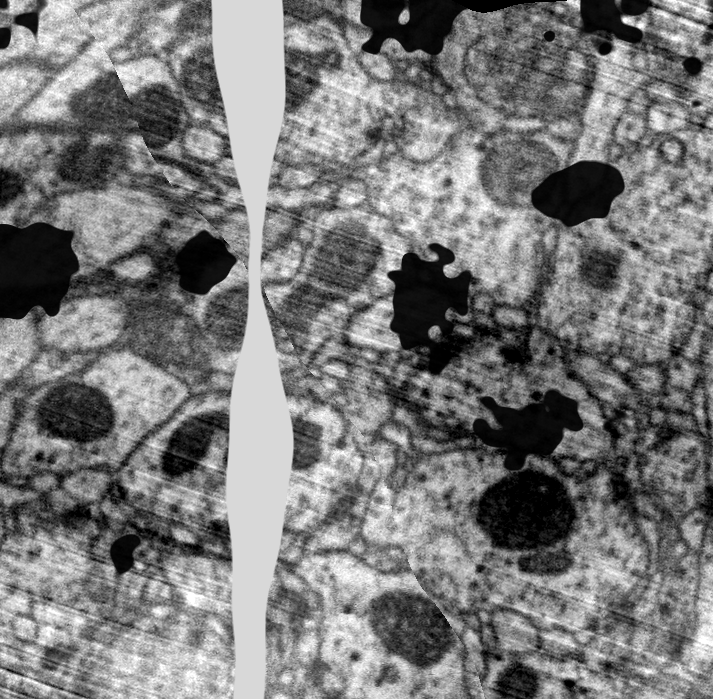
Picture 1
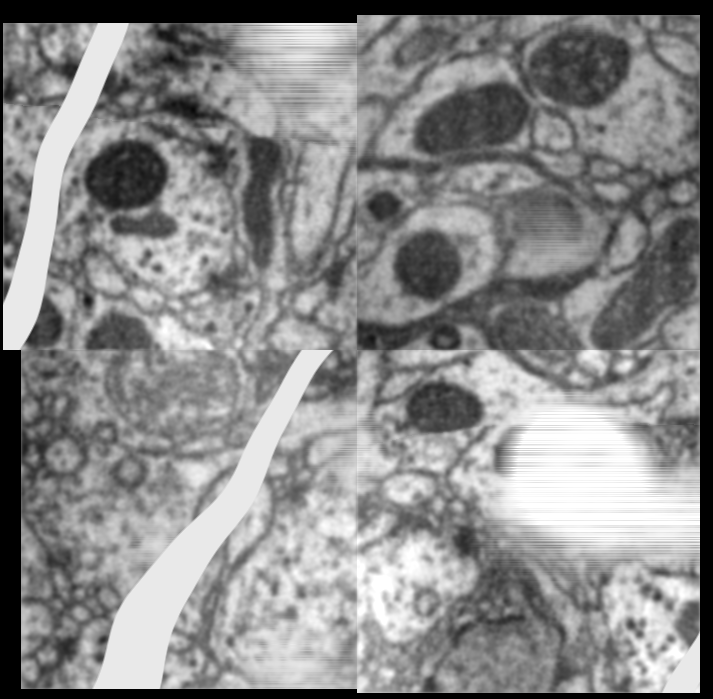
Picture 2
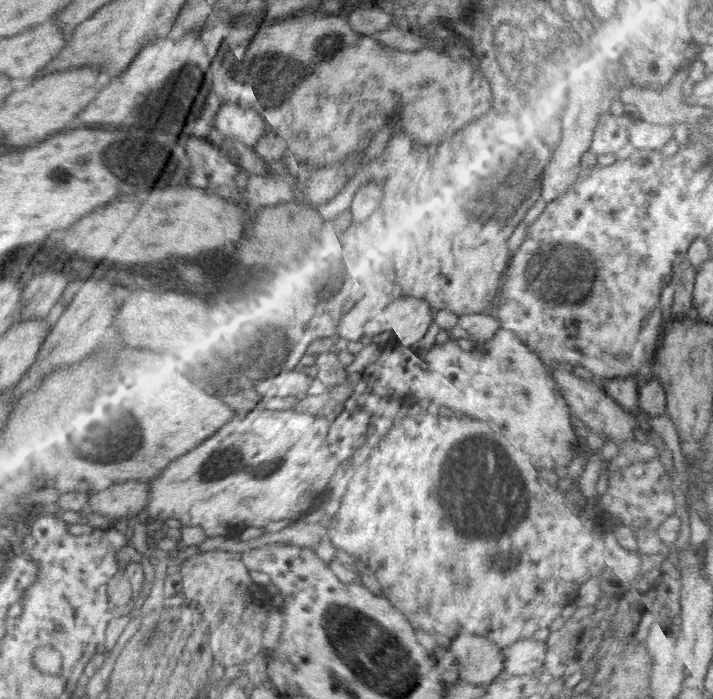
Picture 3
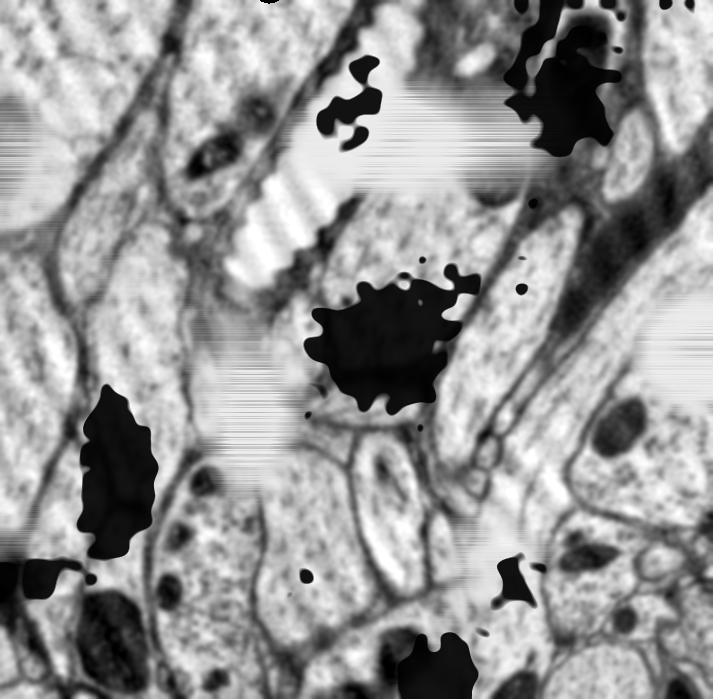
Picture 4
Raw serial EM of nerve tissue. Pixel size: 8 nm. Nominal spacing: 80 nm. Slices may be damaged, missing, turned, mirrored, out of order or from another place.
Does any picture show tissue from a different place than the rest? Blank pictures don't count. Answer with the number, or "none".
4

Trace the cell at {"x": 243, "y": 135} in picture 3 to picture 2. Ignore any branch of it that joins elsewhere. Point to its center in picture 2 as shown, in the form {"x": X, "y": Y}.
{"x": 551, "y": 133}

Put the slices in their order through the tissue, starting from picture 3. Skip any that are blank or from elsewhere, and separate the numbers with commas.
3, 1, 2

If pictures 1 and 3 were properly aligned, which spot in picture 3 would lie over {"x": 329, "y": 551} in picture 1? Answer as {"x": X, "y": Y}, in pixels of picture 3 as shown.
{"x": 287, "y": 548}

